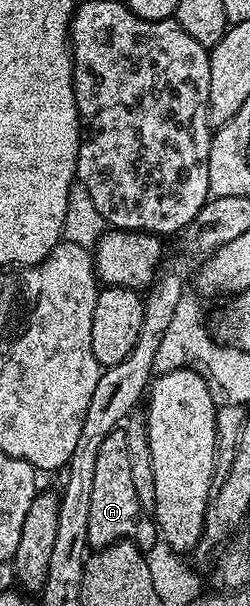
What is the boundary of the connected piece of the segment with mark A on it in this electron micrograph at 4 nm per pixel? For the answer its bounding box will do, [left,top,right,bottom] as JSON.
[88,429,157,548]

